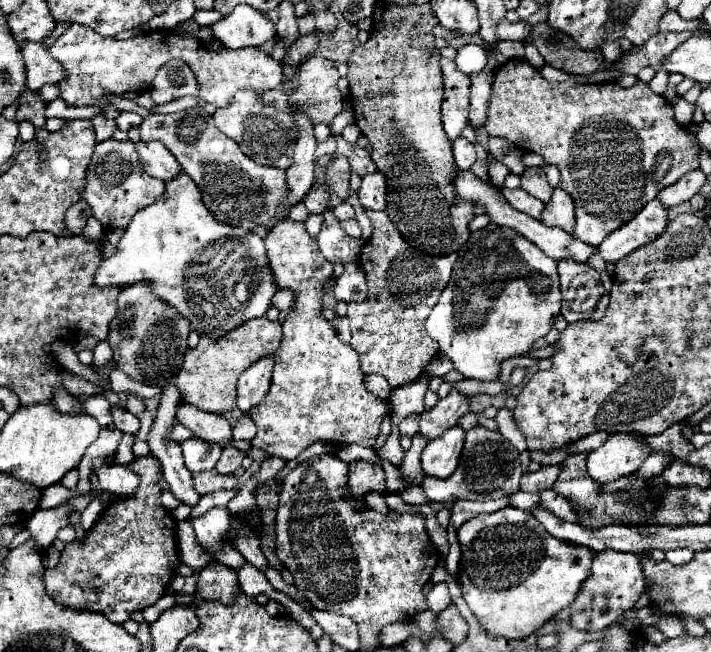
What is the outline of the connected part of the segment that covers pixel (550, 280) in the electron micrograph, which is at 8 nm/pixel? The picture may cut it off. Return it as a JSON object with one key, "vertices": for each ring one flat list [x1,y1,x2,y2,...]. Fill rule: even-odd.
{"vertices":[[484,227,482,231,472,233,466,251,470,259,462,265,462,269,452,271,450,283,426,321,426,333,436,339,440,351,454,361,456,371,460,371,466,379,492,381,498,377,498,365,502,359,526,355,532,343,554,327,554,319,560,315,562,301,558,271,556,261,540,253,532,241,504,227]]}

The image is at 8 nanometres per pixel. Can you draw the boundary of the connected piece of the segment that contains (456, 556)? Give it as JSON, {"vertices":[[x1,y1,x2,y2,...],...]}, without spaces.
{"vertices":[[452,525,448,527,448,541,450,541,450,553,446,557,446,567,448,567,448,573,452,577,456,577,458,575,458,561,460,561,460,547,458,547,458,539,456,539]]}

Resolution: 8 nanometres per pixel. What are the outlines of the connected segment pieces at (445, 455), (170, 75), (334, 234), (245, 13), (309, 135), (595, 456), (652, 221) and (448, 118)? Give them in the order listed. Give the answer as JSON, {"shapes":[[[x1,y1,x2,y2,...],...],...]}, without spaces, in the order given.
{"shapes":[[[460,425,446,429,438,439,432,439,422,451,422,469,432,477,450,477,458,465,466,431]],[[172,59,158,69,150,95,156,103,170,103,184,95,198,95,200,87,194,71,180,59]],[[330,209,324,211,324,225,322,225,322,231,316,239,318,239,322,255,330,263,352,263,352,261,356,261,360,257,360,249,364,245,362,239,352,239,342,231,340,221,332,215]],[[238,5,230,15,212,25,212,33,228,49,262,47,276,37,276,25,264,13]],[[296,113,294,121,298,123,300,137,294,149,294,163,286,169,288,193,284,195,284,201,276,207,276,223,284,221,288,217,290,207,296,205,314,185,314,161,316,161,314,159,314,149,316,149,314,127,304,113]],[[610,433,606,443,588,455,588,475,600,483,610,483,638,471,652,453,644,439,638,433]],[[654,199,632,221,612,231,604,243,598,245,598,253,606,263,616,263,648,241,654,241,664,231,666,223,666,209,660,205,660,201]],[[442,59,444,73,444,101,442,101,442,125,450,141,468,125,468,89,470,77,460,73,454,61]]]}

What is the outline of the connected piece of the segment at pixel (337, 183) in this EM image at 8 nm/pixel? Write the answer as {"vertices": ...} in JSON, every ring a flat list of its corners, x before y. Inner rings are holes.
{"vertices":[[334,157,330,167,328,167,328,173,326,173,326,185,342,199,342,201,348,201,348,179,350,179,350,167,348,167,348,161,346,157]]}

